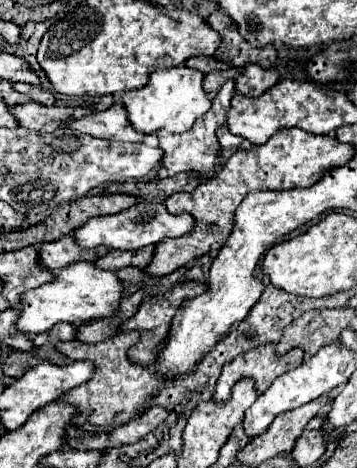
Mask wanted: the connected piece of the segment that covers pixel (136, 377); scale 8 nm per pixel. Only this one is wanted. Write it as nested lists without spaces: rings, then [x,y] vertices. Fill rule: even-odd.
[[[118,332],[114,338],[96,344],[82,344],[82,342],[58,342],[56,350],[70,360],[90,360],[94,362],[96,370],[88,382],[68,390],[60,400],[72,404],[76,408],[76,416],[72,418],[74,426],[80,426],[86,432],[110,432],[112,428],[126,424],[140,416],[146,406],[150,406],[150,394],[160,390],[164,378],[160,378],[154,368],[142,368],[128,360],[126,350],[138,342],[138,332]]]

